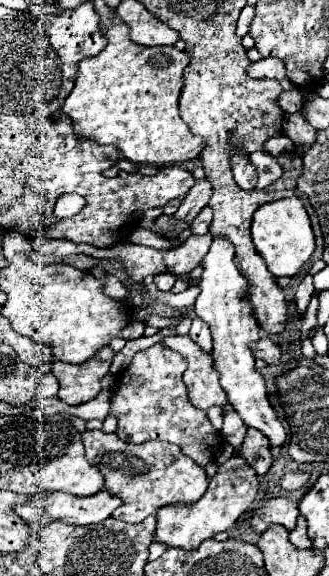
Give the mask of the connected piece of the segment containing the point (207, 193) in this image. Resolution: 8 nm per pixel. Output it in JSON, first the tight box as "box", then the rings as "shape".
{"box":[176,178,212,222],"shape":[[[208,178],[198,180],[188,190],[186,198],[182,200],[182,204],[180,204],[178,212],[176,212],[176,218],[184,220],[184,222],[192,222],[198,216],[198,212],[208,204],[210,196],[212,196],[212,184],[210,184],[210,180]]]}

